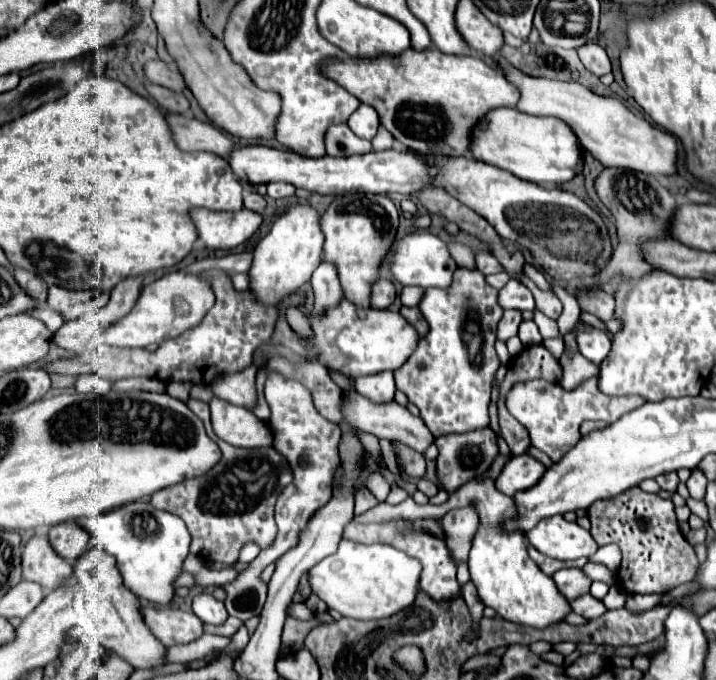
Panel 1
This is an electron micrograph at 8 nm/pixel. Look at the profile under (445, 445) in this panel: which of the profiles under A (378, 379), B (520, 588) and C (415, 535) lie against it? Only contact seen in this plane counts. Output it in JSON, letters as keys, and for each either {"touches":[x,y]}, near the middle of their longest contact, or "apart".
{"A":"apart","B":{"touches":[465,484]},"C":"apart"}

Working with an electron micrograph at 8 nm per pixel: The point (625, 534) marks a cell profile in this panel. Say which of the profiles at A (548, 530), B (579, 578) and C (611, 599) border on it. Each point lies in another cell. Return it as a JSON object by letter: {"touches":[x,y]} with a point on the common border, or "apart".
{"A":{"touches":[593,538]},"B":"apart","C":{"touches":[622,587]}}

